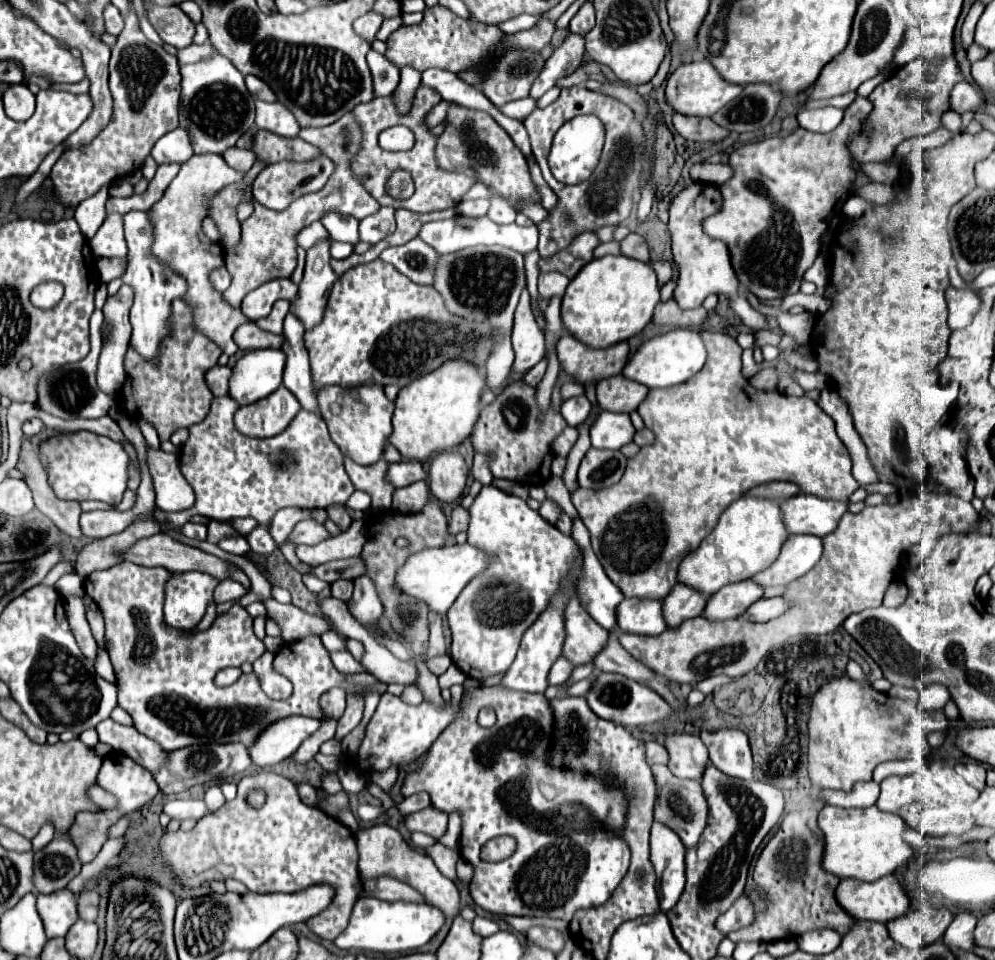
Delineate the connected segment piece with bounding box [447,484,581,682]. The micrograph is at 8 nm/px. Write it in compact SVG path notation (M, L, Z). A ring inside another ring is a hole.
M489 484L489 486L483 486L481 492L477 494L473 506L469 508L469 512L471 512L471 524L469 524L469 530L467 530L467 542L469 542L471 546L487 552L487 556L491 556L491 564L487 564L487 572L481 572L479 576L475 576L475 580L471 580L471 584L467 584L467 588L463 588L463 592L459 594L459 598L455 600L455 604L449 608L447 618L449 618L451 632L453 632L453 644L451 644L453 664L455 664L465 676L483 682L483 680L487 680L487 678L493 676L493 674L505 672L505 670L513 664L513 658L515 658L515 652L517 652L517 648L519 648L519 642L521 642L523 632L525 632L525 630L537 620L537 616L545 610L545 606L547 606L547 602L551 600L551 596L559 590L559 580L561 580L563 576L567 576L569 572L573 572L573 578L575 578L575 582L577 582L577 578L581 576L581 564L575 564L575 566L573 566L573 560L579 556L579 546L575 544L575 540L573 540L571 536L561 534L555 526L551 526L549 522L545 522L545 520L539 516L539 512L531 510L525 500L521 500L521 498L517 498L517 496L513 496L513 494L507 494L507 492L503 492L503 490L499 490L499 488L491 486L491 484Z

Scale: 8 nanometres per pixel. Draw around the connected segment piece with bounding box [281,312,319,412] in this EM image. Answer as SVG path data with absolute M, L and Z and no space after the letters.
M291 312L283 320L283 344L281 350L285 354L285 370L283 384L297 396L305 410L317 412L317 396L313 394L311 384L311 368L307 348L303 344L303 322Z

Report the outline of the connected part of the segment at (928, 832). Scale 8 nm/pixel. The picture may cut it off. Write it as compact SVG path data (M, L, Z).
M933 766L919 774L885 778L881 782L877 808L901 816L907 826L925 836L963 834L969 828L969 806L973 804L973 800L977 800L977 796L979 790L969 786L953 768Z

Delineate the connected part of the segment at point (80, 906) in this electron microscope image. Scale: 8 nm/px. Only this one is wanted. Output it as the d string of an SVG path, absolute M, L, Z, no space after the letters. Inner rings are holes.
M83 888L77 896L77 912L79 918L87 922L95 922L97 918L97 906L99 906L99 894L91 888Z

